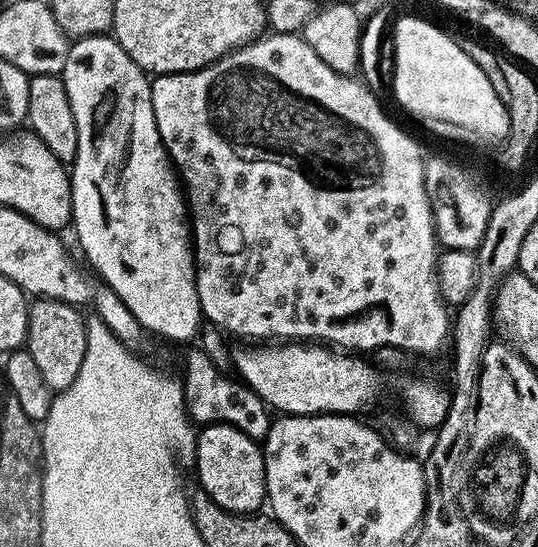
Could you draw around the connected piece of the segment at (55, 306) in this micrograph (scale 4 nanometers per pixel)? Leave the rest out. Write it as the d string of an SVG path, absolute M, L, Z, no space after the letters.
M35 299L29 305L29 330L26 332L26 351L32 354L45 384L52 392L66 389L75 381L87 353L86 320L75 305L59 300Z

